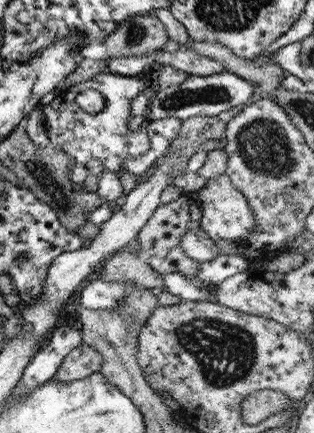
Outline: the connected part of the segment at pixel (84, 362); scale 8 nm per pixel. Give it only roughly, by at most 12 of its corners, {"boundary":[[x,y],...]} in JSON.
{"boundary":[[82,342],[55,373],[59,382],[81,380],[101,370],[101,352]]}

